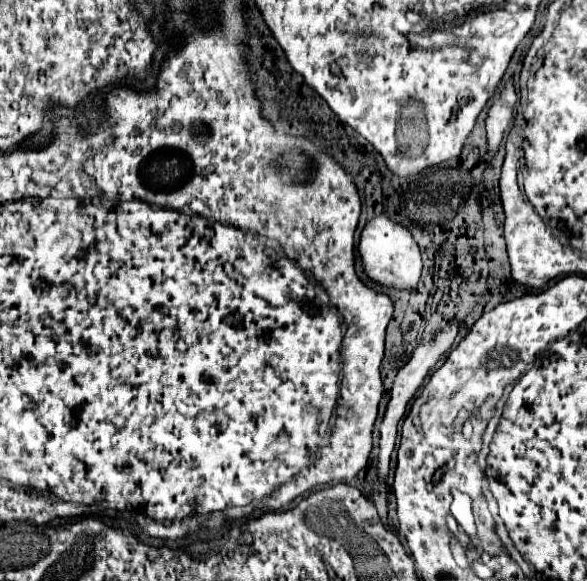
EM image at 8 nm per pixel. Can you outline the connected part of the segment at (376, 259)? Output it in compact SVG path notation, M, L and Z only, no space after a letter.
M385 215L375 217L373 221L369 221L361 233L361 241L359 241L359 255L363 261L363 269L365 275L383 285L383 287L391 287L391 289L415 289L421 277L421 251L415 243L415 239L411 237L409 229L405 229L403 225L397 225L395 221L391 221Z

